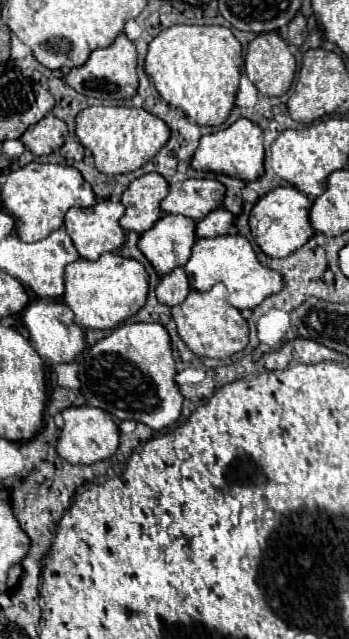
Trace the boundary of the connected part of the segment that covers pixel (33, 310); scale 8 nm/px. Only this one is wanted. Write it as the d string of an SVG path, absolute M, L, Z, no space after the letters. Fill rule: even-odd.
M32 302L22 312L22 320L30 332L30 342L34 350L46 364L72 362L84 350L84 330L74 322L72 310L62 302Z

